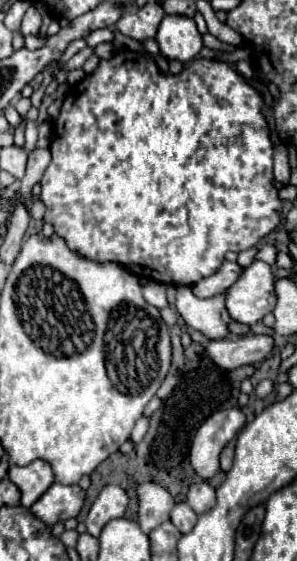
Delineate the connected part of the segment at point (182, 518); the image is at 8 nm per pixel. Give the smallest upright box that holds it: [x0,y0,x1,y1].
[171,502,197,534]

